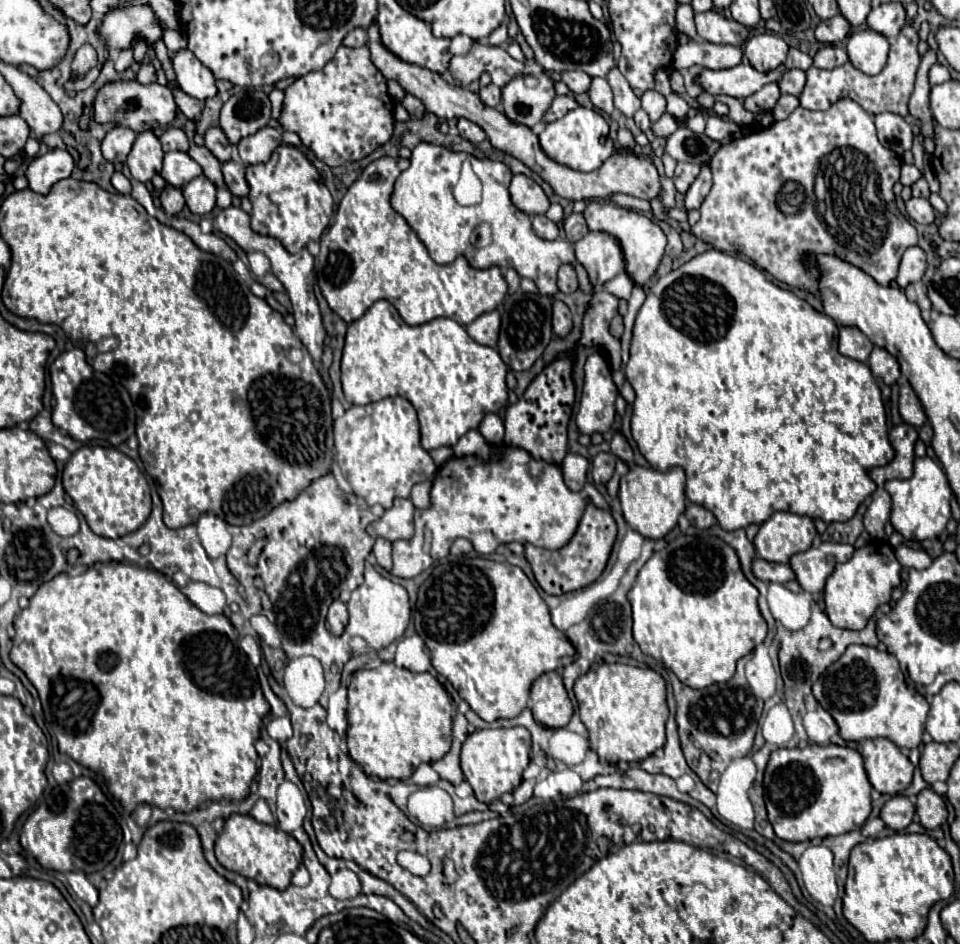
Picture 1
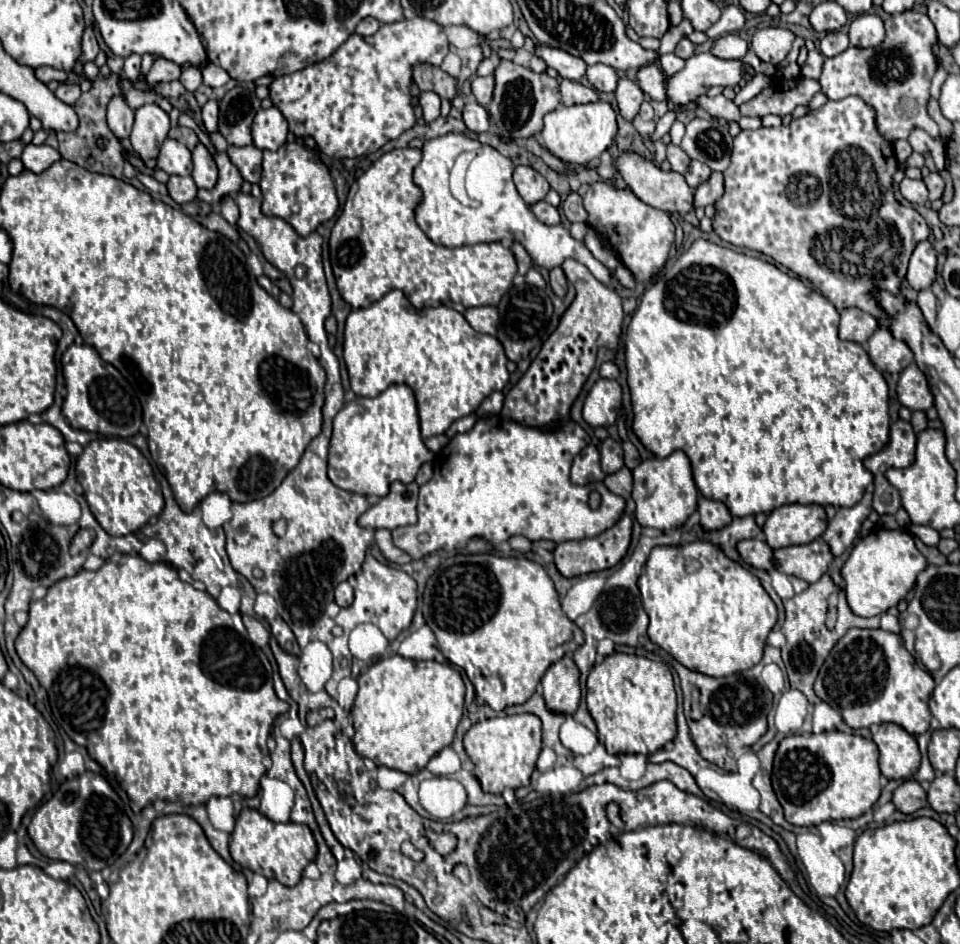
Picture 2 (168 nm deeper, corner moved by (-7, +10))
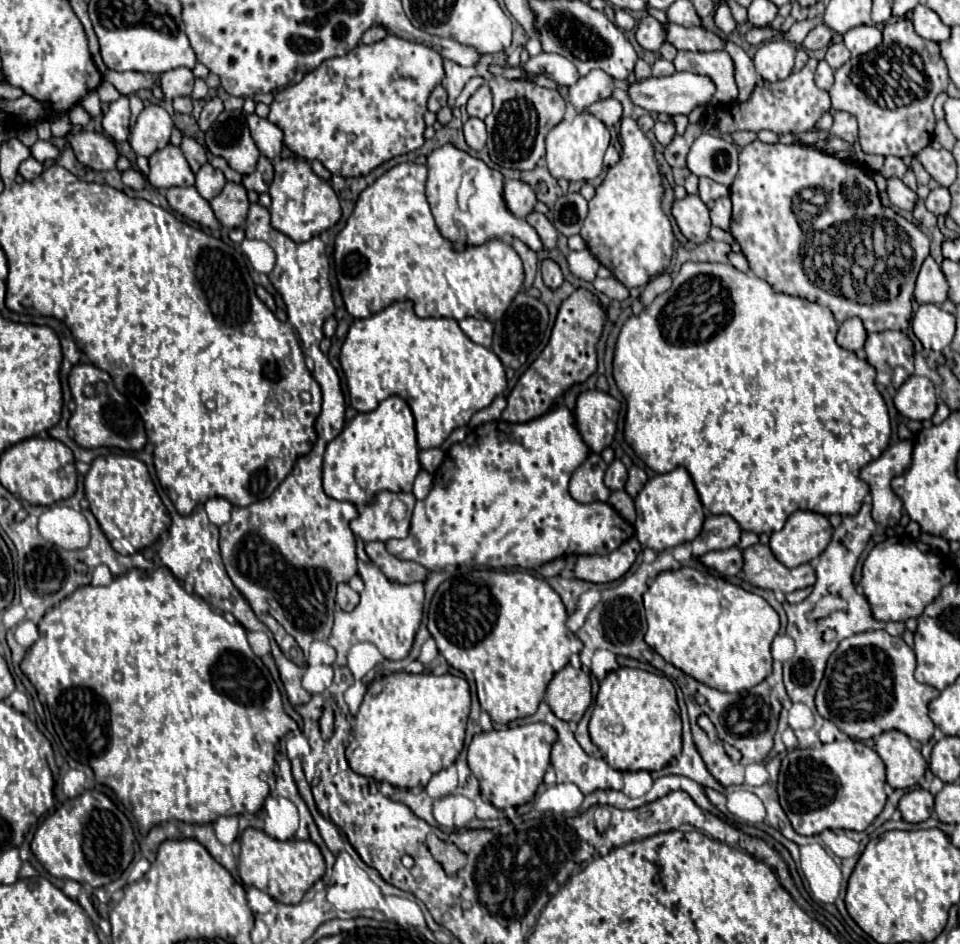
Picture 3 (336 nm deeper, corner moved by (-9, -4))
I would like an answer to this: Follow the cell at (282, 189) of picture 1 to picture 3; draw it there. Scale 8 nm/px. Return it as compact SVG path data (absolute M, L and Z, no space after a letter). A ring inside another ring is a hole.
M276 158L274 164L274 180L270 184L270 216L272 226L282 234L290 236L294 242L308 242L320 232L332 228L340 220L340 202L334 188L314 174L310 164L302 158Z

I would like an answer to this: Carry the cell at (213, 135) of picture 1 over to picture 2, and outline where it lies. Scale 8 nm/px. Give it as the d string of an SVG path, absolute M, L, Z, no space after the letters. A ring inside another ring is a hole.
M208 100L202 106L202 122L204 122L208 132L216 132L218 130L218 102L216 100Z

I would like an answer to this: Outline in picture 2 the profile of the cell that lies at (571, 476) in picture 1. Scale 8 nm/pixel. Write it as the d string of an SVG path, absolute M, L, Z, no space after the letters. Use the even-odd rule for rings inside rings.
M588 444L574 458L570 480L574 484L580 484L580 486L586 486L590 482L602 482L604 480L604 472L600 470L600 454L598 454L598 448L594 444Z

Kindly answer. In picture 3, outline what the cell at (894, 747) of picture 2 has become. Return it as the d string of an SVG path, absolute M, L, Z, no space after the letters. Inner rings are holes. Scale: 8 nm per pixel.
M884 732L876 738L874 750L886 764L886 782L892 788L916 786L926 772L926 760L904 732Z

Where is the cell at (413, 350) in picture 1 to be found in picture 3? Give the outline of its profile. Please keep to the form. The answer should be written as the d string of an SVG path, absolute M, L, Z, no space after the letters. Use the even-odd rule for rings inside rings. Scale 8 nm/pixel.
M410 300L394 302L374 316L356 320L342 344L340 366L346 376L350 404L354 410L372 412L388 396L400 396L408 402L416 420L418 446L422 450L438 448L452 430L466 426L474 412L486 408L496 396L506 392L506 372L492 350L474 344L452 318L418 318Z

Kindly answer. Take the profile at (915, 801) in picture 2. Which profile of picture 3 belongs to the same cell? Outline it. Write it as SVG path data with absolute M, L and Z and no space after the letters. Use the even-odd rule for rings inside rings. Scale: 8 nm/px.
M916 788L916 790L908 790L898 804L898 810L902 812L902 818L906 822L918 824L930 818L934 808L934 796L924 790L924 788Z

